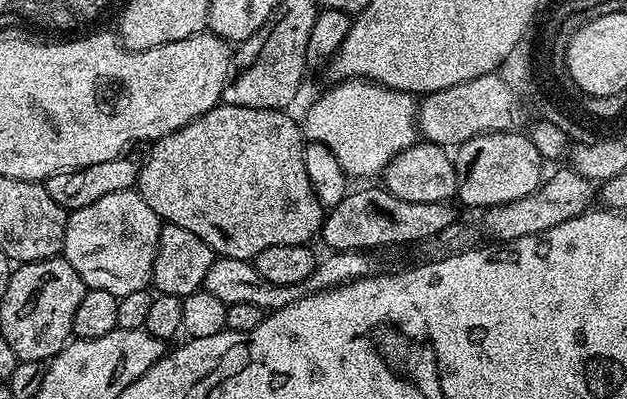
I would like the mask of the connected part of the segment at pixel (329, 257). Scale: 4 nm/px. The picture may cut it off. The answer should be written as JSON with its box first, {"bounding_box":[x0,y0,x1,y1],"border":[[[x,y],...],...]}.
{"bounding_box":[204,251,375,310],"border":[[[365,251],[330,252],[326,254],[326,257],[322,256],[317,261],[308,278],[296,285],[277,285],[268,282],[263,275],[257,272],[249,260],[218,256],[208,270],[204,291],[208,294],[216,294],[216,298],[220,298],[220,302],[224,302],[226,305],[245,302],[251,306],[260,306],[263,310],[283,308],[296,302],[302,296],[309,296],[312,292],[322,292],[326,288],[339,288],[350,280],[359,280],[365,276],[375,275],[374,260],[370,256],[373,255],[367,254]]]}

